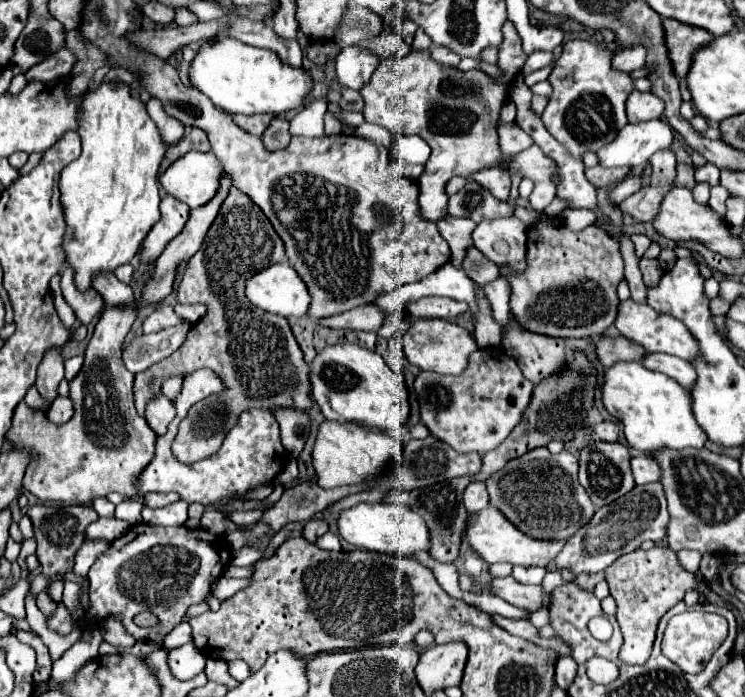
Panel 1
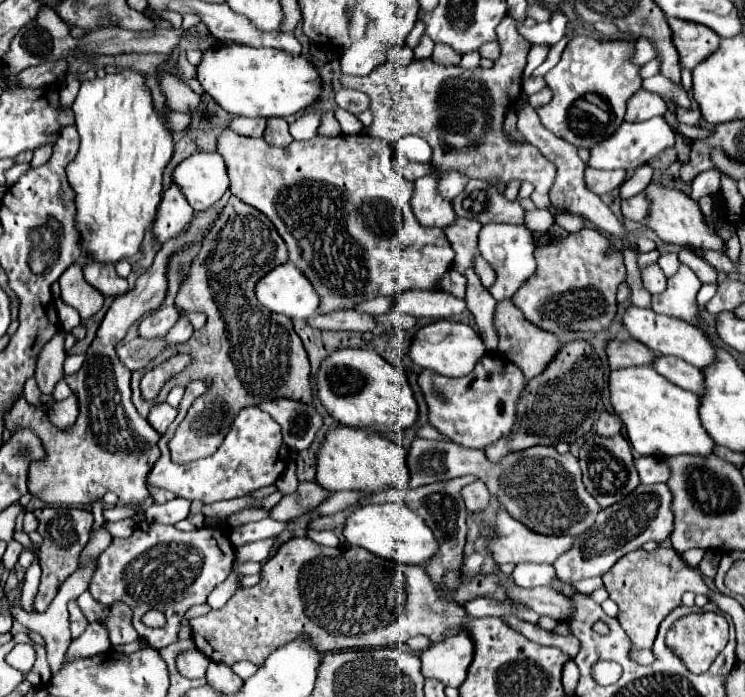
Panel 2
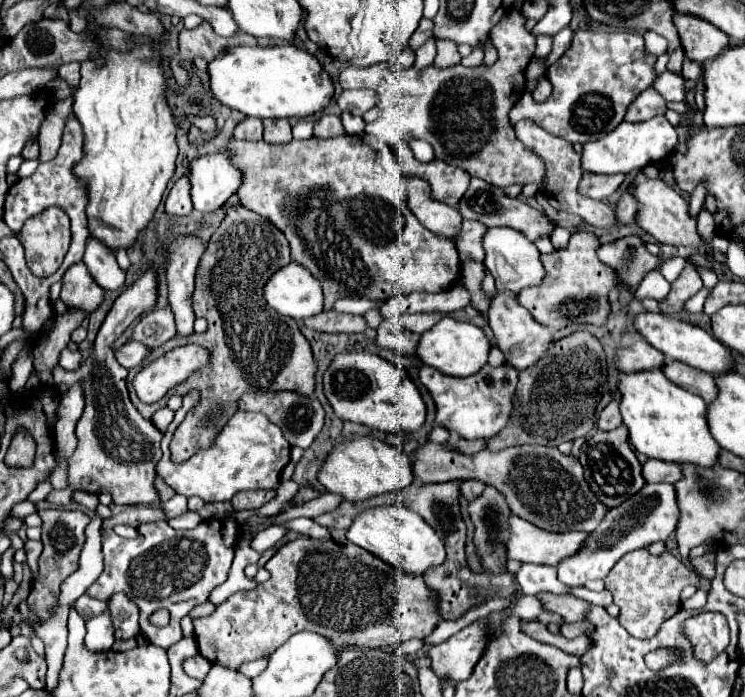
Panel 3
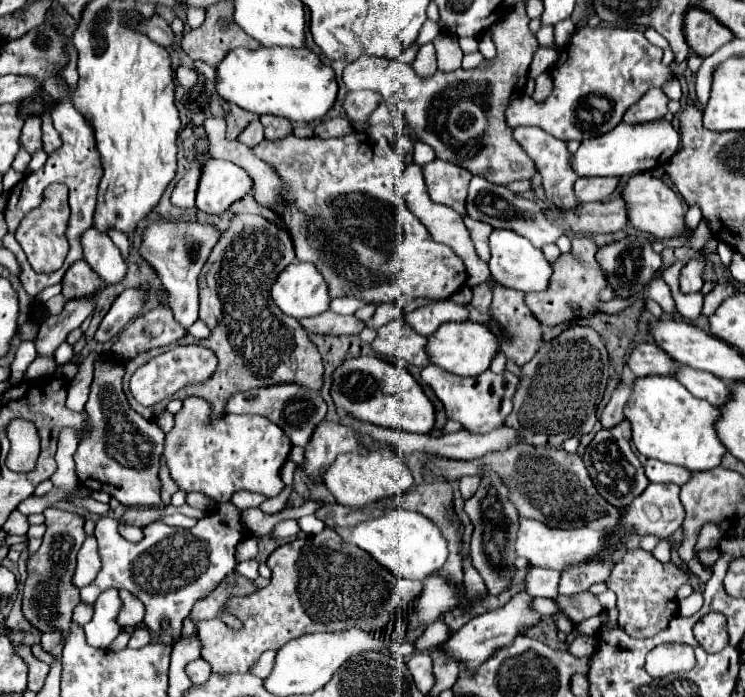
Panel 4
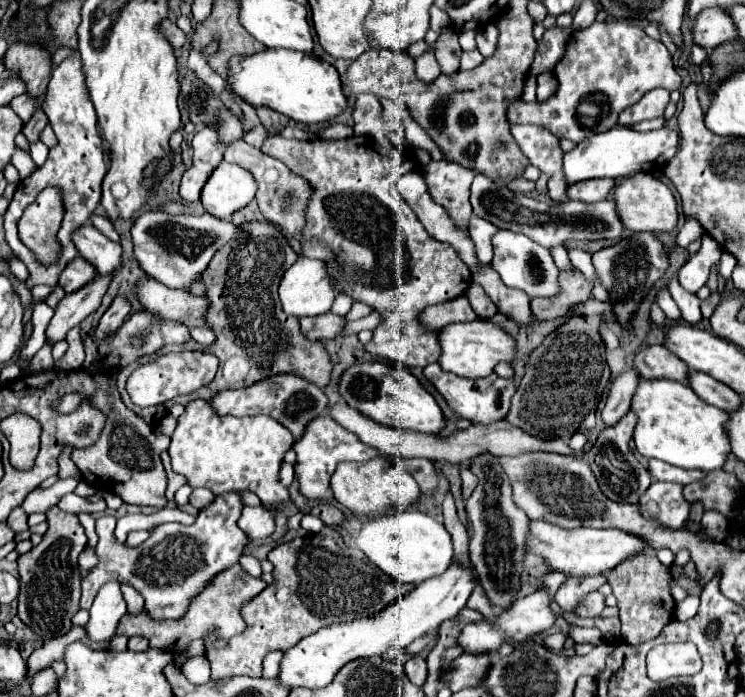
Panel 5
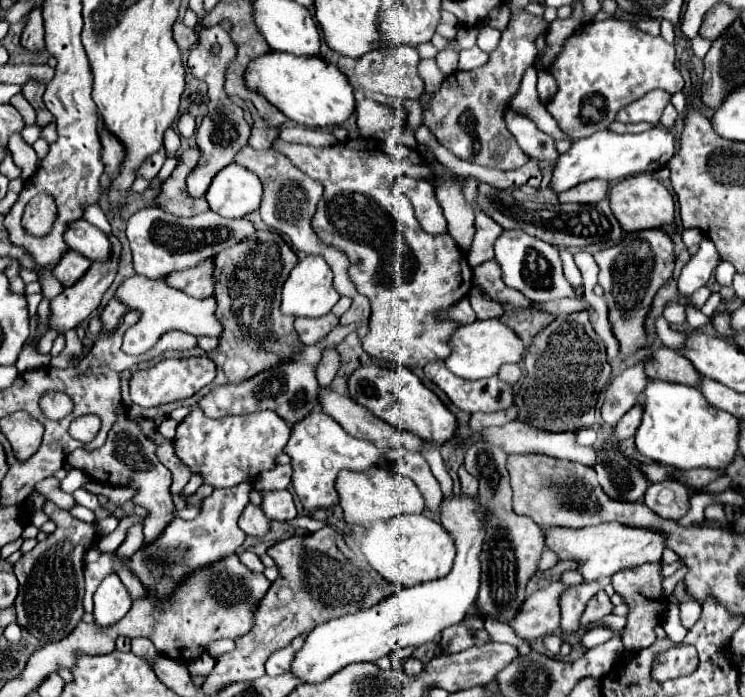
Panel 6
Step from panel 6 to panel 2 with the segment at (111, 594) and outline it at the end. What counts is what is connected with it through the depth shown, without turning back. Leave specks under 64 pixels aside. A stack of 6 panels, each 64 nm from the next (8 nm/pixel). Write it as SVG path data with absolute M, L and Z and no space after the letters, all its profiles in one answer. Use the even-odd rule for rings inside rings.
M90 622L86 632L80 638L72 640L70 648L66 650L64 664L76 660L78 656L96 656L100 652L108 652L108 648L110 648L110 640L106 628L100 622Z

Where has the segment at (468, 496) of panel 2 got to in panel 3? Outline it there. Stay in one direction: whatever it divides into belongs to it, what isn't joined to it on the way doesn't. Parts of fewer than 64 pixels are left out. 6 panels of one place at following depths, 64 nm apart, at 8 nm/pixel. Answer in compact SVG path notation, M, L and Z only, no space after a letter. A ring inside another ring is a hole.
M464 480L460 486L460 492L466 498L466 502L470 502L470 500L476 500L480 496L482 488L484 488L484 484L478 480Z

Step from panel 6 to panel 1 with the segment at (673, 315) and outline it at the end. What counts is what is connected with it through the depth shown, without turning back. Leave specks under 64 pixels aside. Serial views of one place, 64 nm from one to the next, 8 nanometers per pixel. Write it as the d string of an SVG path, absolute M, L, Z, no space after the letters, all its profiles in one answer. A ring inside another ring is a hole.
M642 258L640 260L640 272L642 272L642 276L644 276L644 282L656 282L660 276L662 276L662 268L660 268L660 264L658 264L658 260L646 260L646 258Z

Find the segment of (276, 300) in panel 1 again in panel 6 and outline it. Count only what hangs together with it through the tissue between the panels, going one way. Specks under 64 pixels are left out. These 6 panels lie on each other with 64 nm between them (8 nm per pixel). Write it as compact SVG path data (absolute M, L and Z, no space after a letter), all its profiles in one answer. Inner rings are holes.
M306 256L292 268L288 280L282 286L282 314L318 318L328 314L338 298L340 294L332 286L332 270L326 260L322 260L320 256Z

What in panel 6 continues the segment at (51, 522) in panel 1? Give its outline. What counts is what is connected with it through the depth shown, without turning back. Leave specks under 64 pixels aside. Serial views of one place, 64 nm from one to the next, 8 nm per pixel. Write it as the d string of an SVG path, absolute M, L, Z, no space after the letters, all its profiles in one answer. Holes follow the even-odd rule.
M52 502L44 506L44 512L56 524L56 530L48 534L44 542L38 542L28 554L22 554L22 558L14 564L14 574L20 582L20 592L14 606L18 622L42 644L48 644L66 638L84 614L84 554L96 538L96 528L92 524L80 522L70 512L58 508ZM76 604L80 604L80 608L76 608Z

